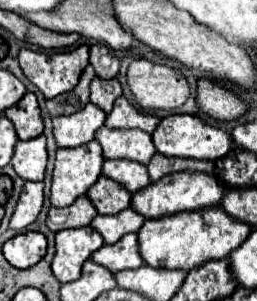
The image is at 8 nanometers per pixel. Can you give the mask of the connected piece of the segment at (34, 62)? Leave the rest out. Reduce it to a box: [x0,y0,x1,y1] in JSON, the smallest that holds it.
[18,44,88,98]

